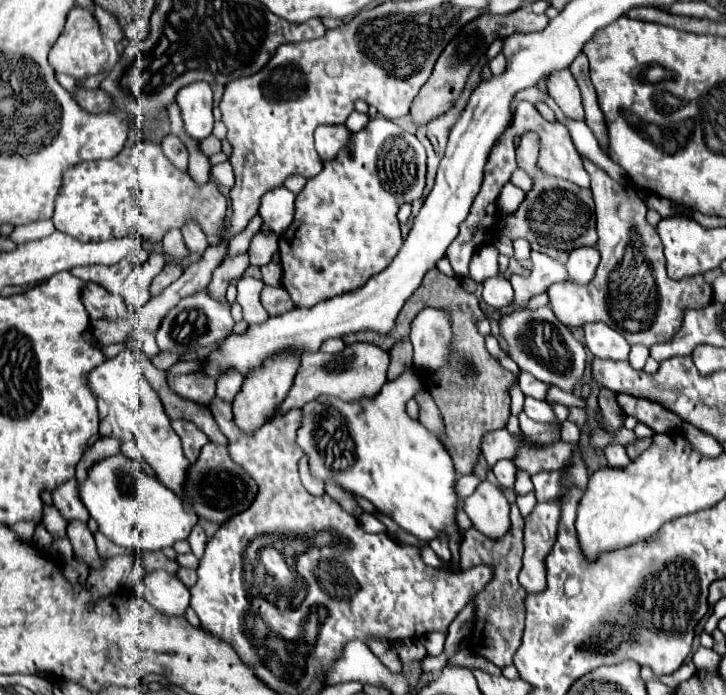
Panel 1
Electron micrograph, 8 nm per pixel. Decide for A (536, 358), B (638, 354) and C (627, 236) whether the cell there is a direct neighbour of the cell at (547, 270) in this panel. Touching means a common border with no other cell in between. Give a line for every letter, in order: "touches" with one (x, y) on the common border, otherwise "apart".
A: touches (518, 308)
B: apart
C: touches (555, 282)

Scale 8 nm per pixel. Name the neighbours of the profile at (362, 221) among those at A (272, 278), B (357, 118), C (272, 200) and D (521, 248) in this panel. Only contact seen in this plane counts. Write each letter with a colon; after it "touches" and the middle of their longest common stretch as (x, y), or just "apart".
A: touches (281, 274)
B: touches (362, 129)
C: touches (293, 216)
D: apart

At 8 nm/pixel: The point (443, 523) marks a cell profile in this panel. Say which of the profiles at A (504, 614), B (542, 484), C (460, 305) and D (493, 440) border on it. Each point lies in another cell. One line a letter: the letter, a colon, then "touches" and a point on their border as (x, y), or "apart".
A: touches (458, 551)
B: apart
C: touches (450, 456)
D: apart

